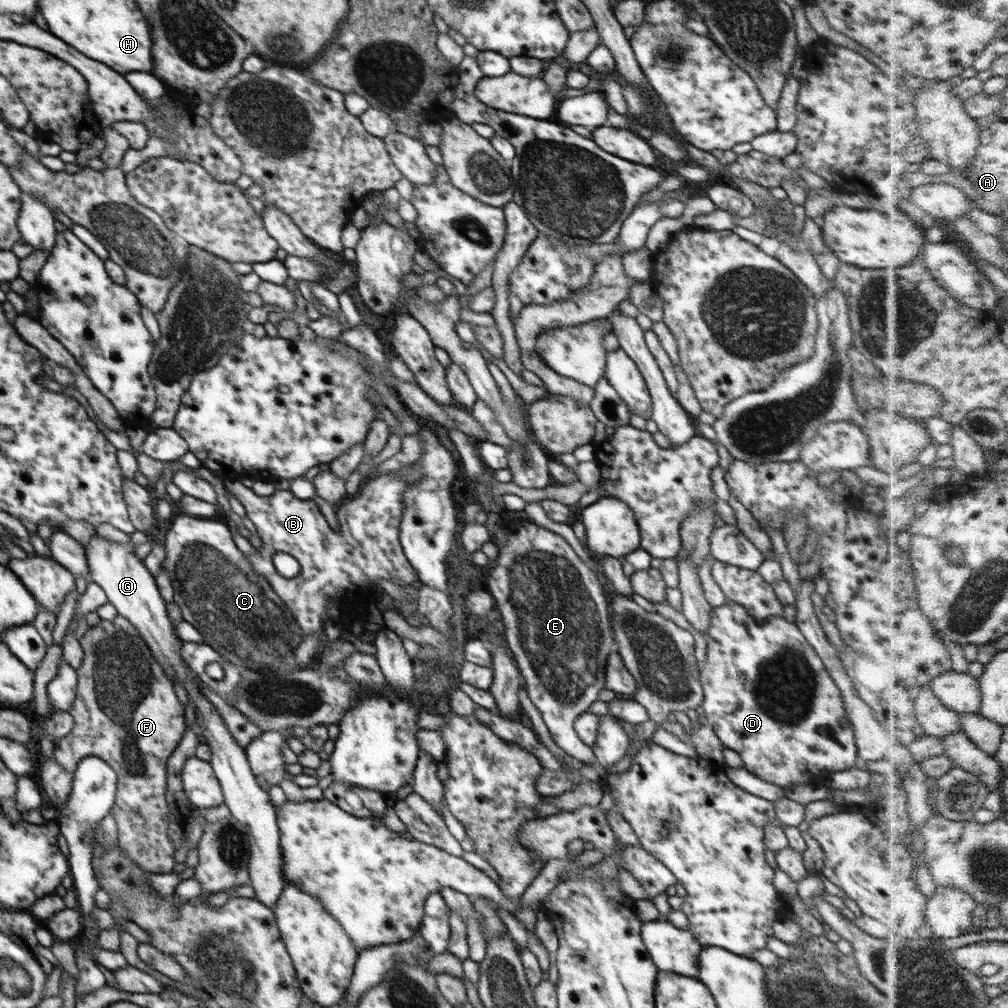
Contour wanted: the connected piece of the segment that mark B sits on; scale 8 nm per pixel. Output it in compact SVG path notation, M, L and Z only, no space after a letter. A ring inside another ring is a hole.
M396 473L369 478L361 484L355 496L342 500L334 507L339 523L338 533L327 525L313 499L300 500L289 490L276 490L272 496L257 496L250 488L243 486L239 479L224 479L225 489L246 508L246 516L262 540L262 547L246 558L291 610L304 638L306 635L319 636L316 653L321 654L328 642L323 624L332 620L327 616L335 613L336 609L341 610L341 618L336 620L339 625L359 620L366 630L367 605L369 601L378 600L379 580L391 580L402 587L419 585L416 571L403 553L399 541L398 526L402 521L402 510L405 509L402 493L407 482L398 478ZM276 552L286 552L296 558L300 564L297 576L287 579L276 571L272 563L272 556ZM366 592L370 592L371 598L363 595Z

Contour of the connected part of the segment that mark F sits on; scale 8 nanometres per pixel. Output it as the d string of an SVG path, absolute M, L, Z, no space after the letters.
M102 620L96 627L89 627L86 633L80 638L80 644L83 648L84 658L81 667L76 669L77 672L77 691L72 706L67 710L73 718L74 724L72 731L61 740L55 743L55 751L53 752L53 758L66 772L75 774L77 764L84 757L98 757L107 762L117 774L118 787L115 794L114 804L111 806L110 814L114 817L118 828L118 844L119 848L125 856L129 856L130 860L133 860L140 868L156 874L166 874L172 871L172 868L176 866L174 860L174 851L169 837L169 805L165 797L167 787L167 760L170 755L176 750L178 743L182 741L182 736L186 732L187 726L184 721L184 707L182 702L178 699L176 692L174 691L174 683L171 678L164 672L164 669L149 655L140 641L133 635L129 635L127 632L116 628L110 621Z

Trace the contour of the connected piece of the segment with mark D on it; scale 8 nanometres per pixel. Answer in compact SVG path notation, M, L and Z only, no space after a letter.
M728 601L727 604L712 609L711 623L707 630L707 636L707 658L706 662L700 665L701 685L704 695L701 706L704 709L707 722L710 723L712 730L714 730L715 736L725 747L735 750L740 755L747 771L766 782L774 783L781 787L794 786L795 784L806 787L808 784L816 783L822 772L844 771L858 764L854 730L843 703L841 690L829 675L829 672L825 669L825 664L821 661L814 648L812 648L812 645L805 639L805 636L795 622L787 621L785 617L780 616L756 619L749 613L749 610L732 601Z

